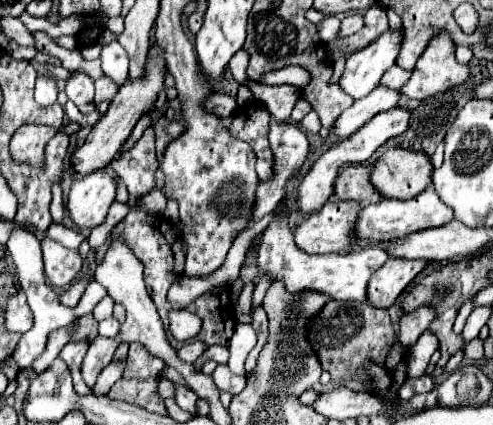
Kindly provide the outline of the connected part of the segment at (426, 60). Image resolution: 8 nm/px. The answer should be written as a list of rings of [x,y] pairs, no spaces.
[[[447,33],[431,39],[425,53],[419,57],[411,79],[401,87],[409,99],[425,101],[469,77],[469,67],[455,61],[455,45]]]

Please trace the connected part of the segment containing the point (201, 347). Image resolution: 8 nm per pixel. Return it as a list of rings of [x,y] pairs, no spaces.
[[[193,341],[193,343],[187,343],[187,345],[183,345],[177,353],[179,353],[179,357],[183,359],[183,361],[187,361],[187,363],[195,363],[203,353],[205,353],[205,349],[207,349],[207,345],[203,343],[203,341]]]

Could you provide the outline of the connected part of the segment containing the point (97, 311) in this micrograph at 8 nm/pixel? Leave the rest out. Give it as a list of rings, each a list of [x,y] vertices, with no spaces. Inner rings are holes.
[[[107,295],[105,296],[94,308],[92,314],[95,317],[96,321],[102,321],[111,316],[112,309],[115,303],[113,300]]]

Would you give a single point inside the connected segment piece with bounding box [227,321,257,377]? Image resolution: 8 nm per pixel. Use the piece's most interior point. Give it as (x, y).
(241, 344)

